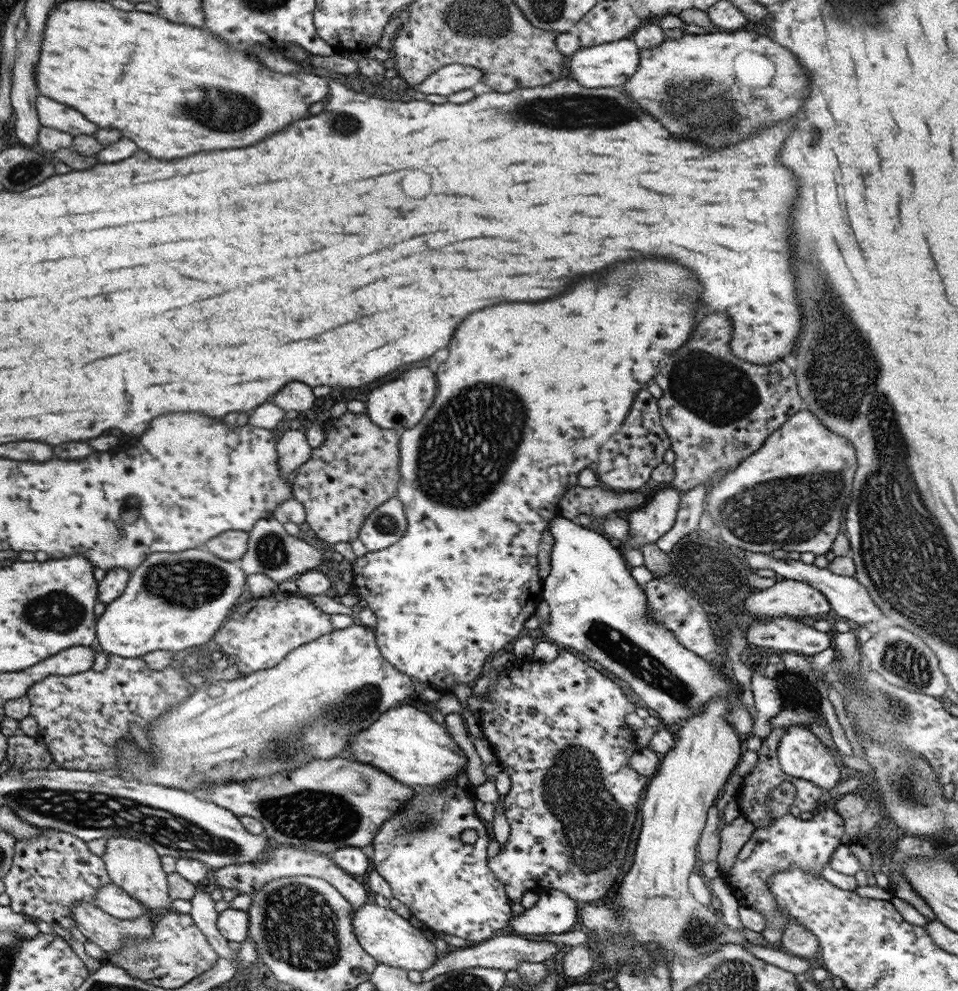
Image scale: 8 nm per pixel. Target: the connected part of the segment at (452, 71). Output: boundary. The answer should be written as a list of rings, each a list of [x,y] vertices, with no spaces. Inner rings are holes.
[[[449,64],[426,77],[426,80],[415,88],[425,95],[442,94],[442,96],[450,96],[454,92],[472,88],[474,84],[482,82],[483,78],[484,72],[480,68],[462,64]]]

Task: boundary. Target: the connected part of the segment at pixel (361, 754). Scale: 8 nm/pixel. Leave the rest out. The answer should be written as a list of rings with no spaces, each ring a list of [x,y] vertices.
[[[412,705],[383,712],[366,734],[358,734],[354,742],[348,742],[347,749],[353,752],[354,760],[366,760],[408,786],[439,786],[442,782],[455,782],[462,774],[466,776],[466,753],[454,743],[444,726]]]

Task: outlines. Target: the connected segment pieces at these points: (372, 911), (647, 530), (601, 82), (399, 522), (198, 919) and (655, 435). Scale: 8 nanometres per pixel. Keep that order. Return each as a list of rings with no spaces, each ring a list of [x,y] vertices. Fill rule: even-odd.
[[[373,901],[354,907],[354,930],[364,949],[376,958],[379,963],[400,967],[405,971],[426,971],[432,965],[436,965],[438,957],[444,957],[446,952],[437,952],[434,942],[428,940],[422,929],[417,929],[408,919],[404,919],[390,908],[377,905]]]
[[[676,486],[656,492],[646,506],[634,510],[632,514],[625,512],[630,524],[630,539],[623,544],[624,548],[635,548],[644,544],[654,544],[668,530],[672,529],[676,514],[680,507],[683,491]]]
[[[632,38],[618,39],[598,46],[581,47],[570,57],[570,72],[572,78],[586,88],[604,88],[624,86],[634,76],[640,64],[640,49]]]
[[[394,496],[366,517],[359,539],[370,552],[376,553],[377,550],[398,542],[406,527],[407,518],[403,504]]]
[[[198,890],[190,901],[192,904],[190,916],[192,916],[194,923],[198,925],[202,934],[206,936],[208,942],[214,947],[218,956],[234,960],[238,953],[230,948],[229,940],[226,940],[217,928],[216,919],[218,919],[219,912],[216,911],[215,901],[212,900],[210,894]]]
[[[648,389],[640,390],[618,432],[600,449],[596,474],[610,488],[636,490],[644,486],[650,480],[652,470],[664,462],[668,448],[671,448],[670,437],[661,424],[658,399]]]

